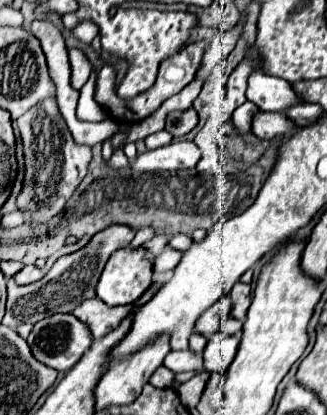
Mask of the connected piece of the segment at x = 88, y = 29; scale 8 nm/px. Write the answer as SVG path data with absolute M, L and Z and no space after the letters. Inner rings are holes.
M79 21L79 25L75 25L75 31L71 31L79 41L91 43L93 37L99 33L97 25L93 21Z

